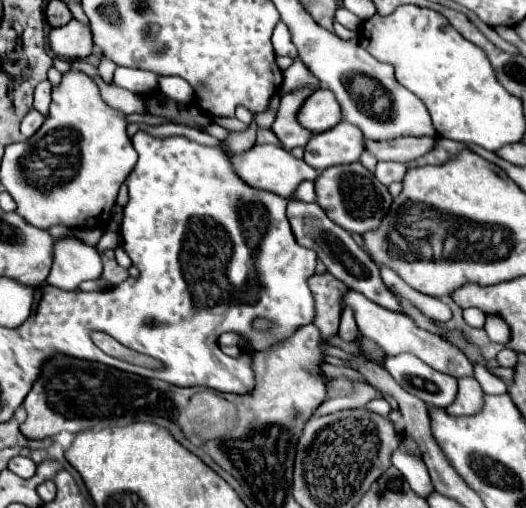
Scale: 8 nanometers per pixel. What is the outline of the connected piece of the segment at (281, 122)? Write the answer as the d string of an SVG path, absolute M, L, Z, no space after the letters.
M301 89L301 91L287 93L281 97L281 105L277 109L277 117L275 117L275 123L271 125L271 131L277 135L283 149L291 151L293 147L303 147L311 137L311 133L303 129L295 119L301 103L309 95L311 95L309 89Z

